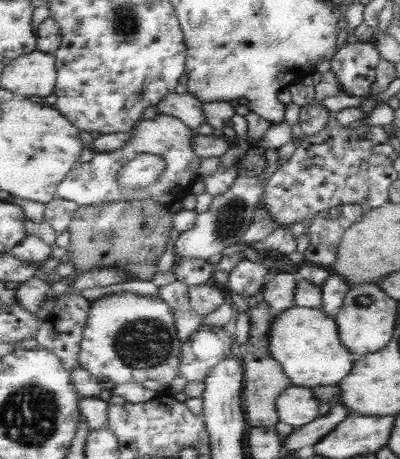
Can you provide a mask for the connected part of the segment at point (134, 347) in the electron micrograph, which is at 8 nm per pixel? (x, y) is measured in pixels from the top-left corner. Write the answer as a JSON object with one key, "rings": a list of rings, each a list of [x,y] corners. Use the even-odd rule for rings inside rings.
{"rings":[[[129,291],[111,293],[92,302],[84,328],[80,367],[115,385],[155,380],[168,385],[180,376],[181,344],[176,325],[177,316],[160,296]]]}

